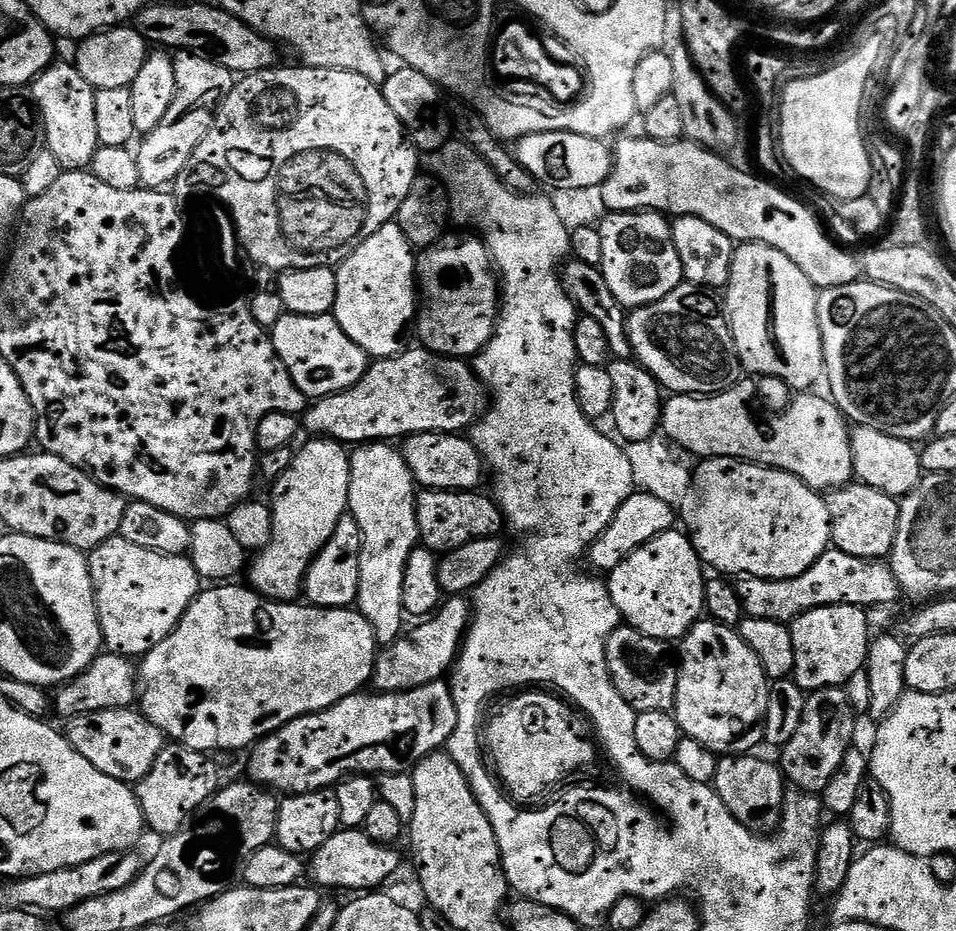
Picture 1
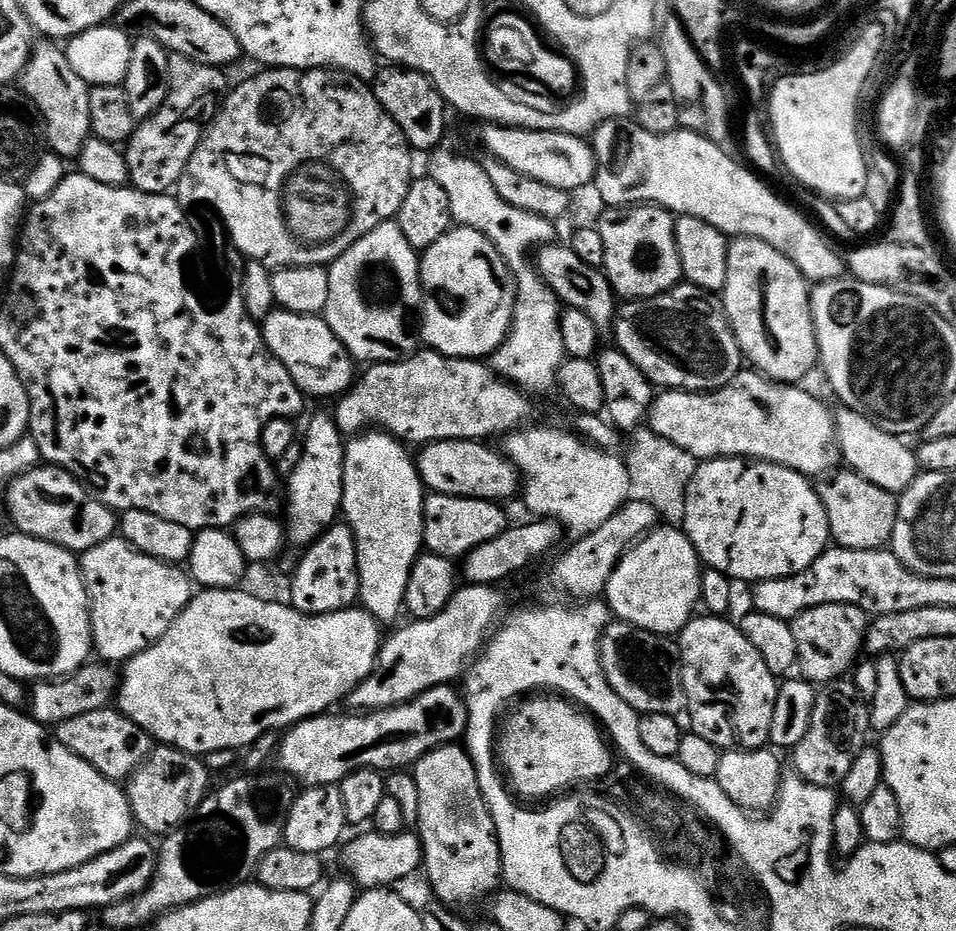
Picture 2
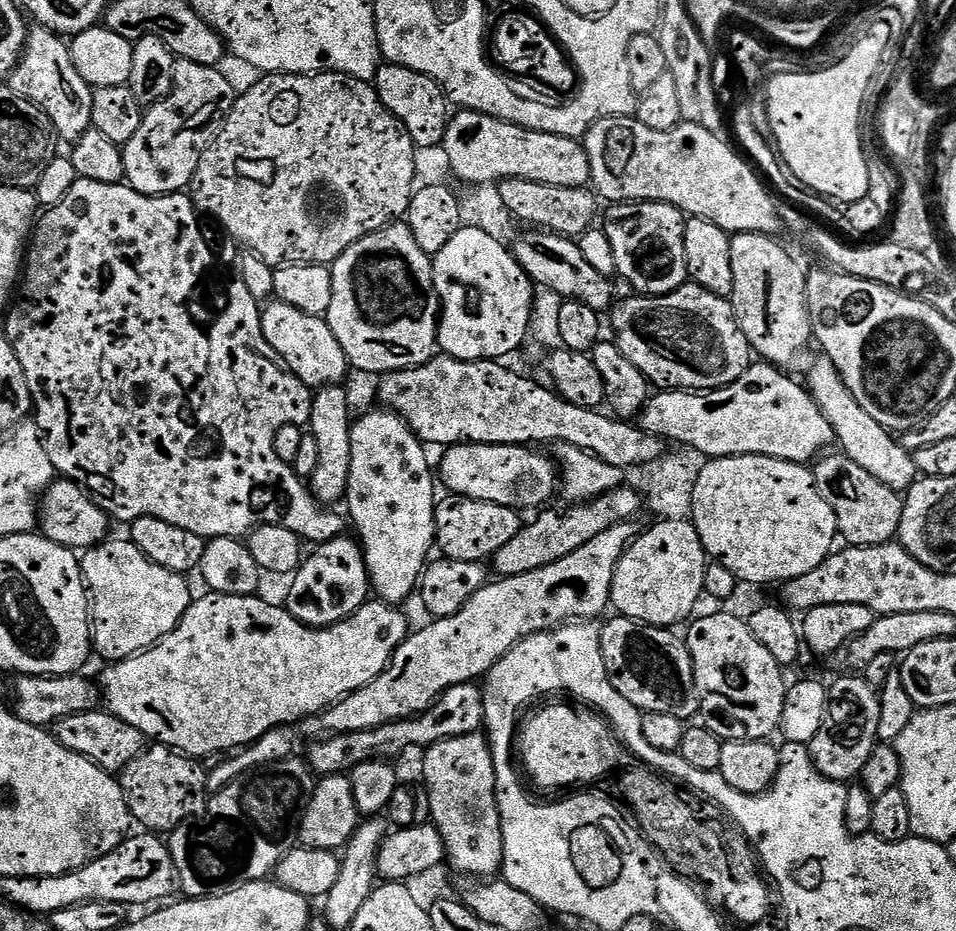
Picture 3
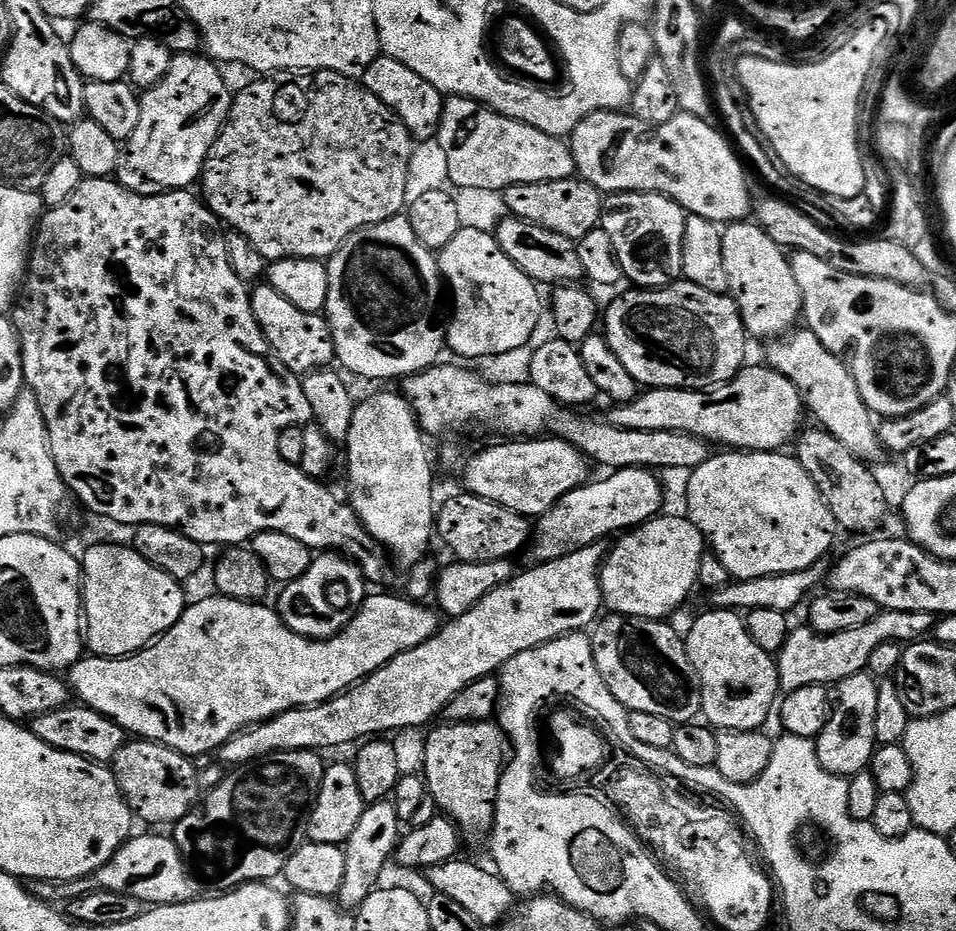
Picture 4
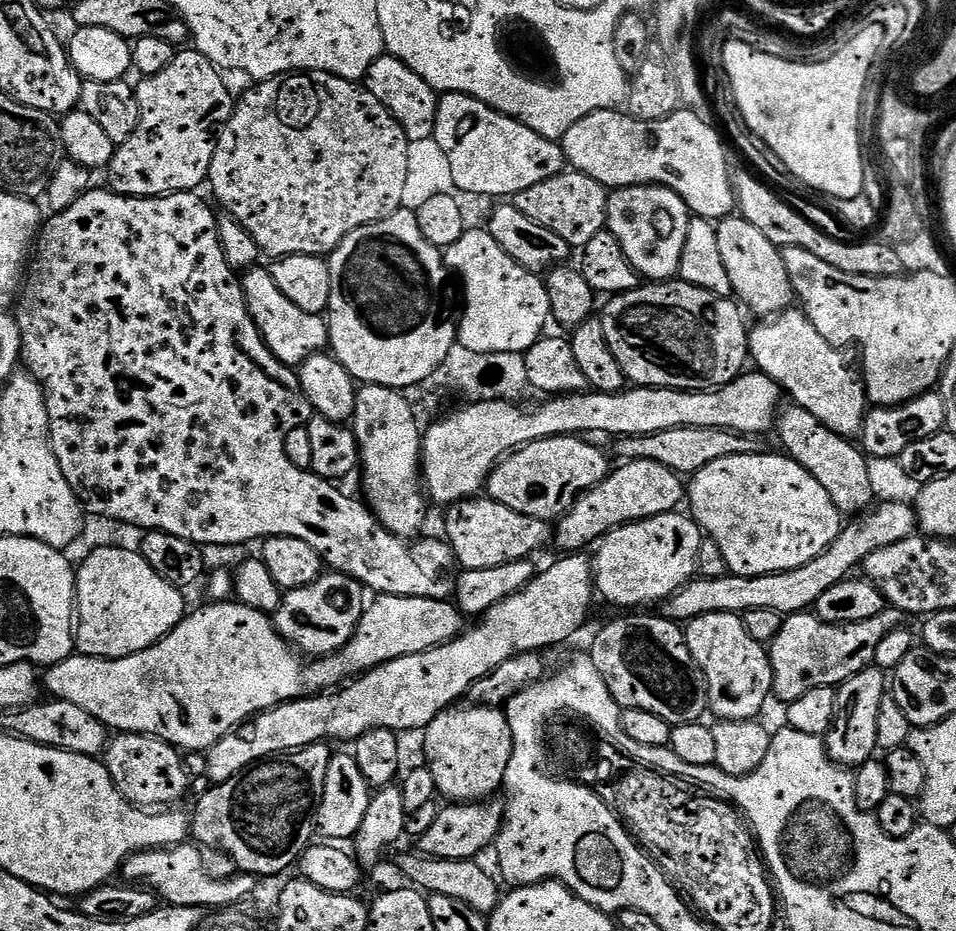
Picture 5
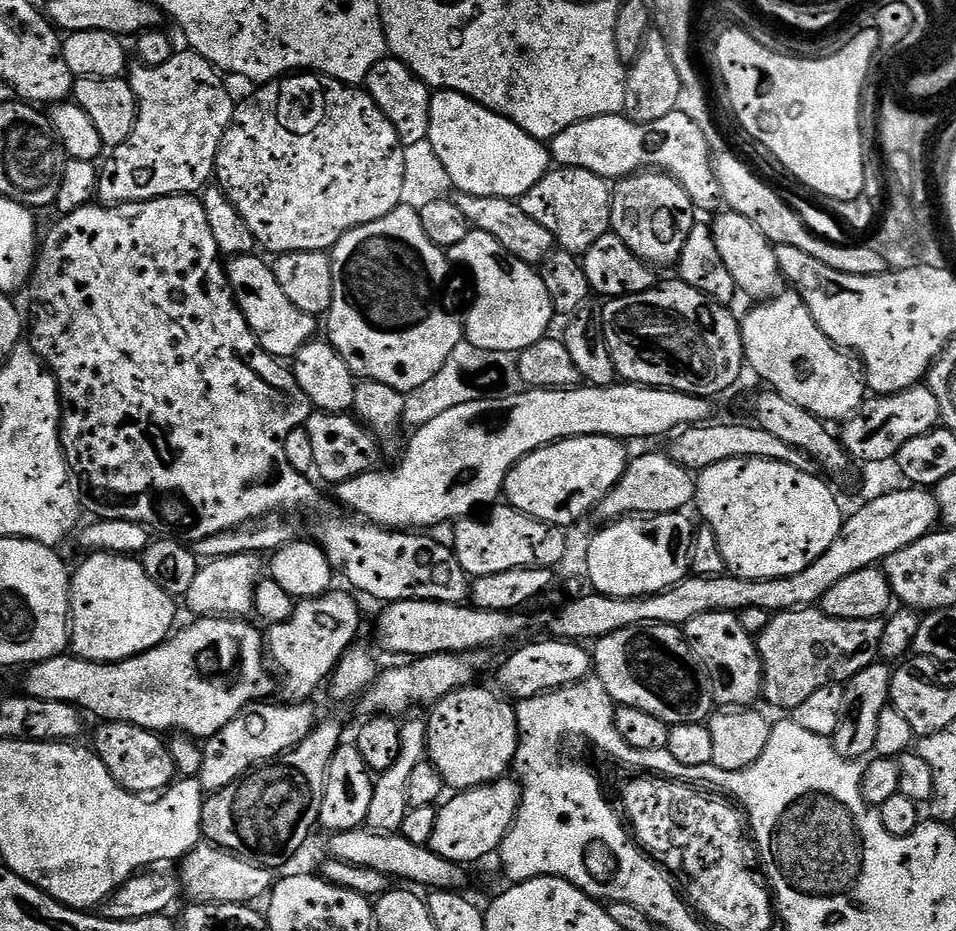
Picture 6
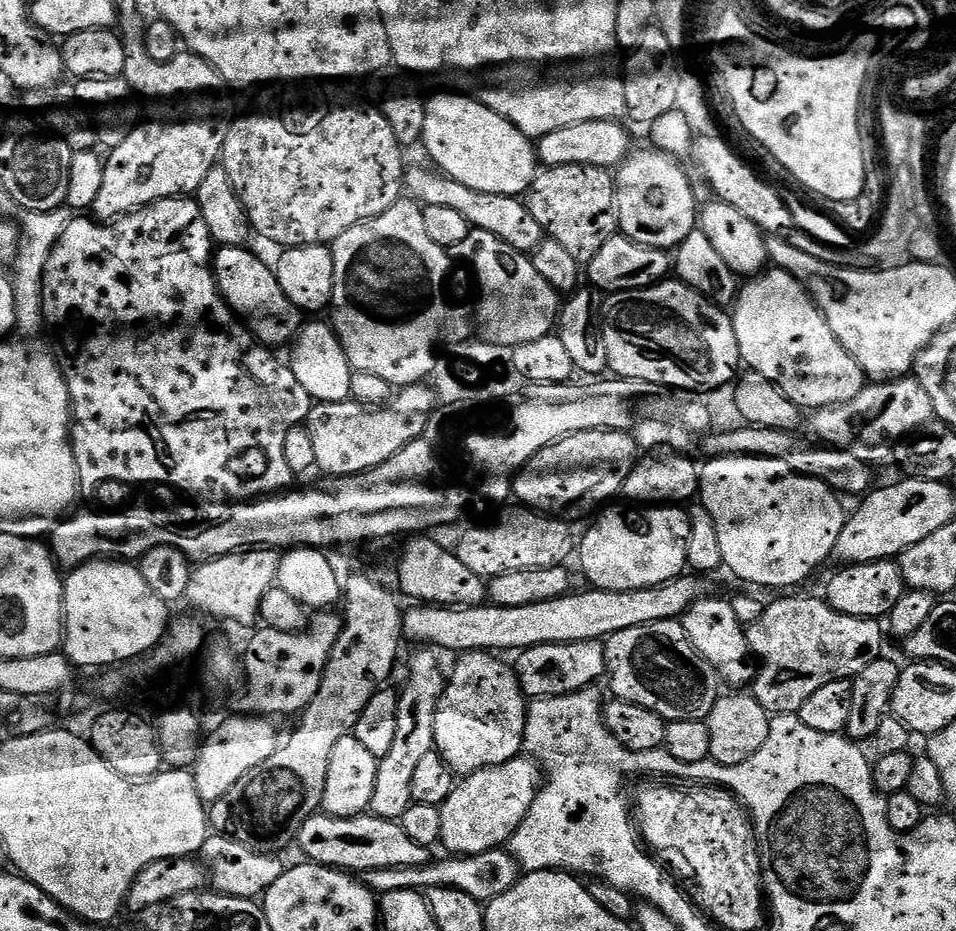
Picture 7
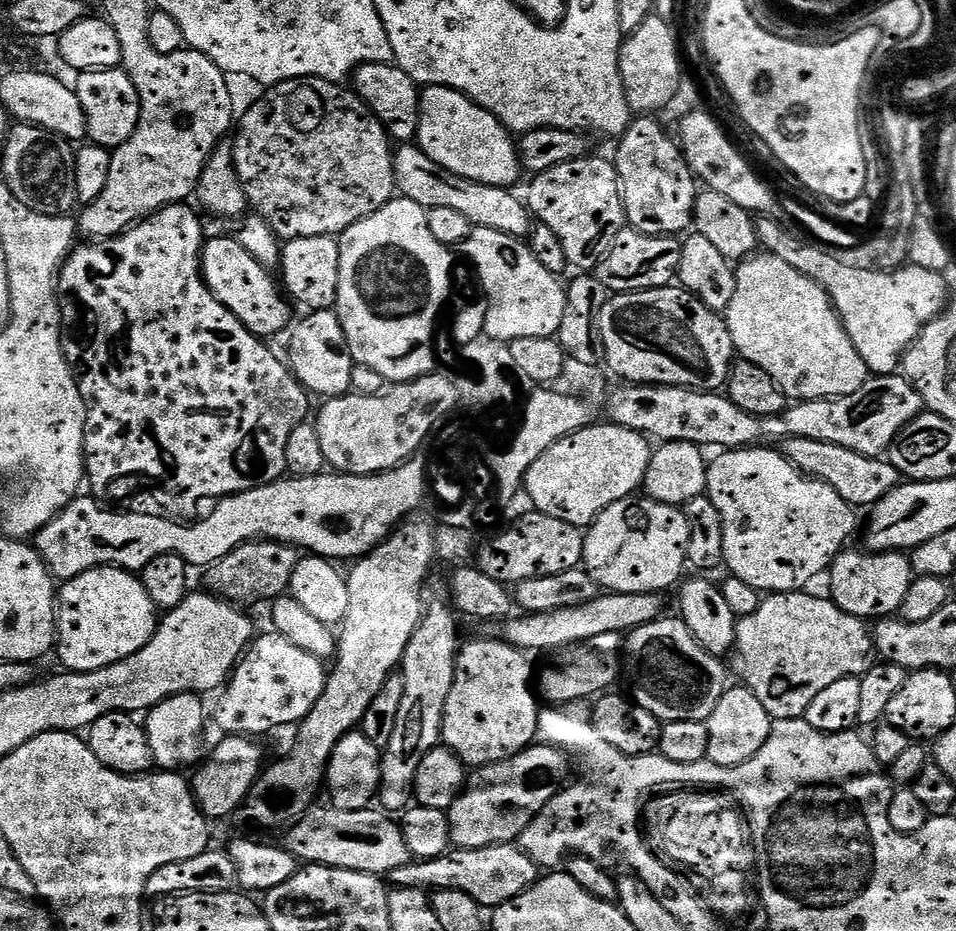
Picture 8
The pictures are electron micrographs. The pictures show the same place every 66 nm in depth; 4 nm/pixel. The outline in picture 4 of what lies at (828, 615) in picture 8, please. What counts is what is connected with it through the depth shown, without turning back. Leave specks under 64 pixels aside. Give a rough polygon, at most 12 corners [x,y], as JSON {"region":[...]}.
{"region":[[881,611],[821,636],[793,627],[775,657],[780,692],[835,686],[883,644],[933,631],[925,612]]}

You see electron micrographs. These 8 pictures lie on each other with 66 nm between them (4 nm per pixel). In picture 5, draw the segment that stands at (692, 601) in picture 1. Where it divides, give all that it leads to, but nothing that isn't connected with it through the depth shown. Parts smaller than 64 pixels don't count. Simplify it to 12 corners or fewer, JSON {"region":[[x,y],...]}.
{"region":[[677,510],[608,532],[595,591],[659,605],[697,575],[702,529]]}

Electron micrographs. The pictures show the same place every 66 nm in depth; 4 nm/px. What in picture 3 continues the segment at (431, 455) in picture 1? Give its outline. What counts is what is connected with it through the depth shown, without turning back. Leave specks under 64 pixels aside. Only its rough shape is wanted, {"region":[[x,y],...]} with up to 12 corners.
{"region":[[522,444],[445,447],[453,496],[540,510],[558,468]]}

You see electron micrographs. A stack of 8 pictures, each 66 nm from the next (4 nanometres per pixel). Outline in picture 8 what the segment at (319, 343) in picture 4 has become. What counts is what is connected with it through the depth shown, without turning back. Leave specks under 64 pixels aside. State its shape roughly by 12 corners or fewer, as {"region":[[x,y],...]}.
{"region":[[205,239],[214,298],[261,338],[289,331],[293,305],[239,239]]}

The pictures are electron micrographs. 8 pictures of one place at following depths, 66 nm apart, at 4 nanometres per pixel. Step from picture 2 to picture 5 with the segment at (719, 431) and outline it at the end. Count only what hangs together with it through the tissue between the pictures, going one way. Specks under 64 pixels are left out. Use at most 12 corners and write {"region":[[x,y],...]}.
{"region":[[759,370],[711,392],[629,387],[478,400],[422,436],[443,506],[479,497],[510,452],[551,436],[682,426],[771,433]]}

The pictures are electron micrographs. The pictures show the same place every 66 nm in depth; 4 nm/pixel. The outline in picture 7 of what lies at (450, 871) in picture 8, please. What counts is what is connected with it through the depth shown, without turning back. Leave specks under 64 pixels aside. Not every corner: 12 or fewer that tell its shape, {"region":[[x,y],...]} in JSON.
{"region":[[504,848],[365,872],[377,894],[453,888],[487,902],[522,875]]}

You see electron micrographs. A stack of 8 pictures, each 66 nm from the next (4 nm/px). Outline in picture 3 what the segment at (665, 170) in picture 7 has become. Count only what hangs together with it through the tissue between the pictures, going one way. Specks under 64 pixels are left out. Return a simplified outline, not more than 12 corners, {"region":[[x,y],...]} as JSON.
{"region":[[612,204],[602,227],[616,276],[641,296],[688,280],[685,215]]}

